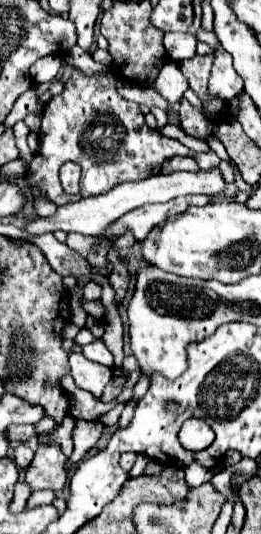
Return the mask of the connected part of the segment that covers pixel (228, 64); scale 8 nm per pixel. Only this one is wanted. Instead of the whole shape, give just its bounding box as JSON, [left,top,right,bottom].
[209,44,243,102]

